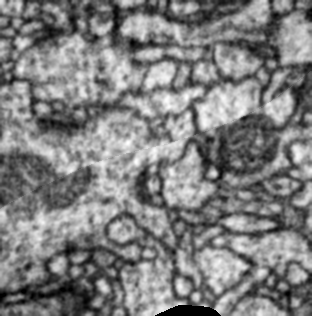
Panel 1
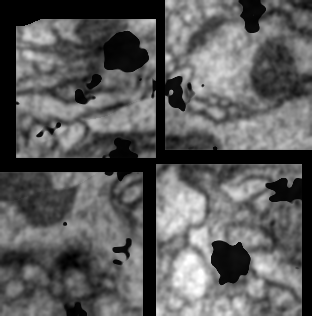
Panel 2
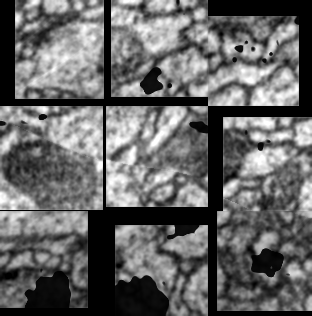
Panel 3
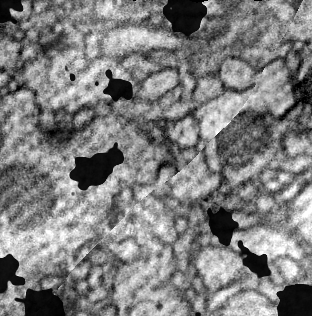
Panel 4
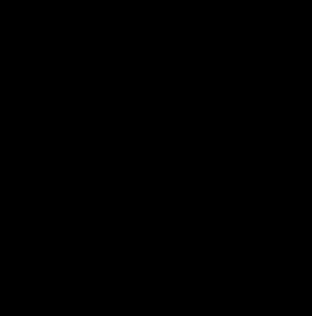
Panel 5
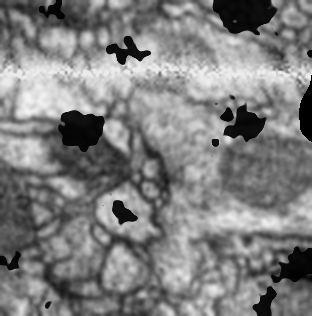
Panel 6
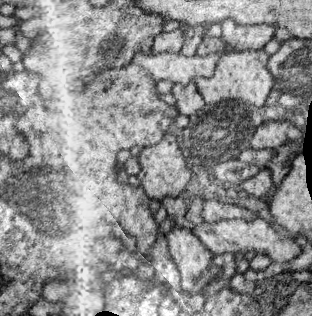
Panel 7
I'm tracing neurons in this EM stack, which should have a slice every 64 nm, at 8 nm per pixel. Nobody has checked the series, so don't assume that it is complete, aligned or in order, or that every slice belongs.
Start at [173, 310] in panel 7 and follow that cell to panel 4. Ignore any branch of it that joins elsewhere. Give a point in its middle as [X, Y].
[183, 280]

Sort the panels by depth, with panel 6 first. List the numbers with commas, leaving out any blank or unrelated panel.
6, 3, 2, 7, 1, 4

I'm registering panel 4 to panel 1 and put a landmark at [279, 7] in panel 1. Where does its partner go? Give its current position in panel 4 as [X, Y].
[281, 22]

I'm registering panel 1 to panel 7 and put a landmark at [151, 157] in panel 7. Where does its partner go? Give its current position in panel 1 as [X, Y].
[171, 172]

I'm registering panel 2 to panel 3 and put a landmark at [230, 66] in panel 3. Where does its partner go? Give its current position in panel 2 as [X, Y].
[112, 90]

